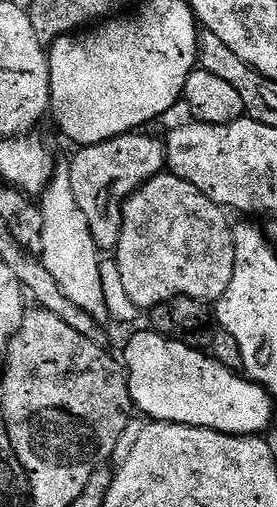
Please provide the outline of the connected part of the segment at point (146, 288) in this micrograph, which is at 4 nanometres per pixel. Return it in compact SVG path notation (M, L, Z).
M170 171L158 173L156 177L149 179L123 204L121 237L114 247L113 260L121 271L121 279L125 291L129 294L129 299L133 299L133 303L140 311L148 311L154 305L171 302L174 297L192 297L193 299L214 303L218 301L221 295L225 295L225 291L229 291L229 279L233 279L233 267L235 266L235 244L233 243L233 221L230 221L226 216L230 217L222 205L213 203L213 199L201 195L201 191L197 191L197 187L193 187L193 183L185 183L185 179L173 175Z

